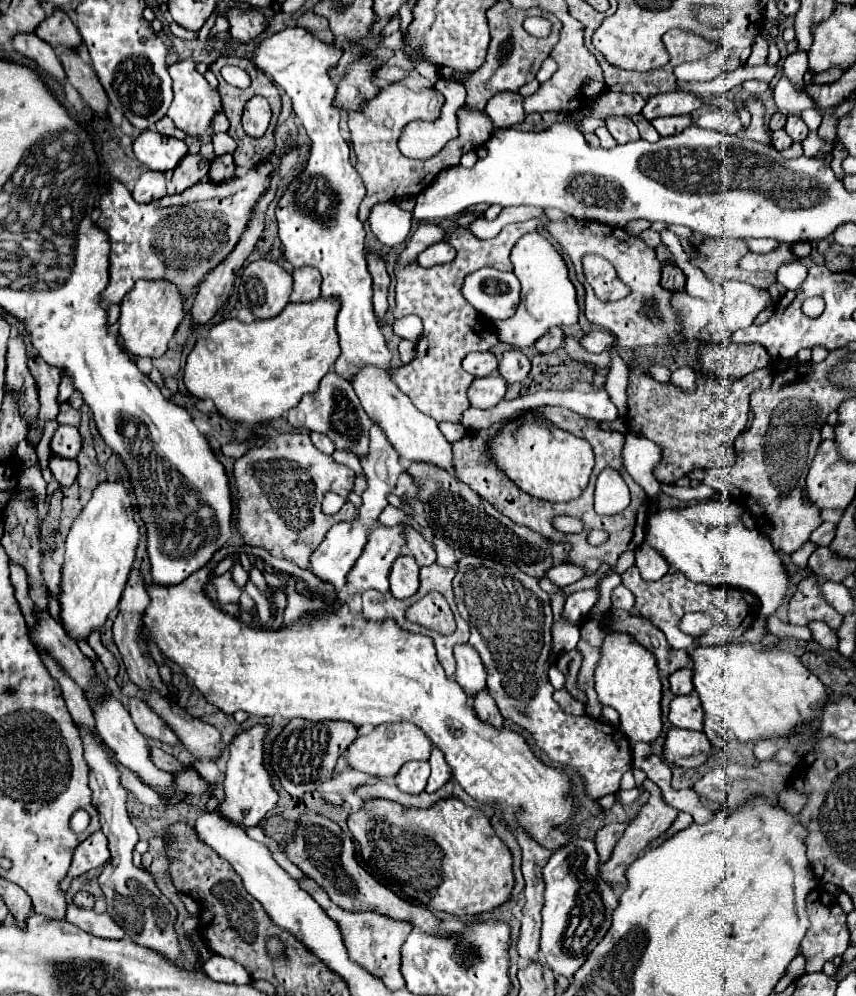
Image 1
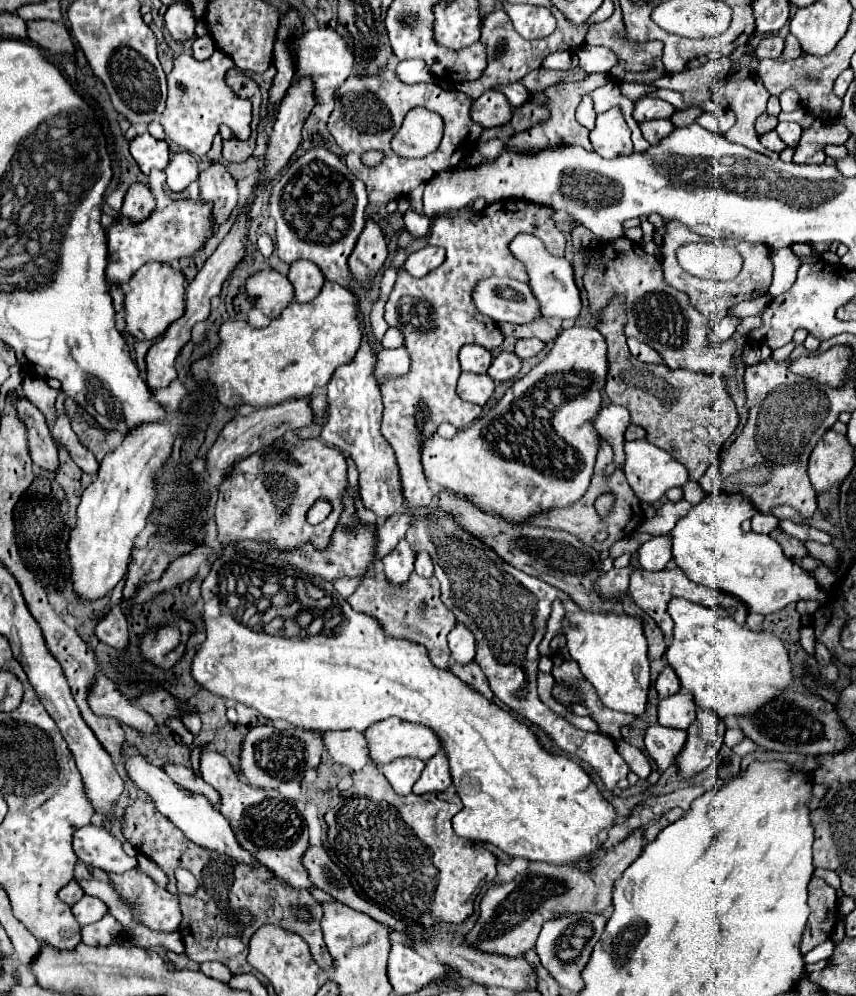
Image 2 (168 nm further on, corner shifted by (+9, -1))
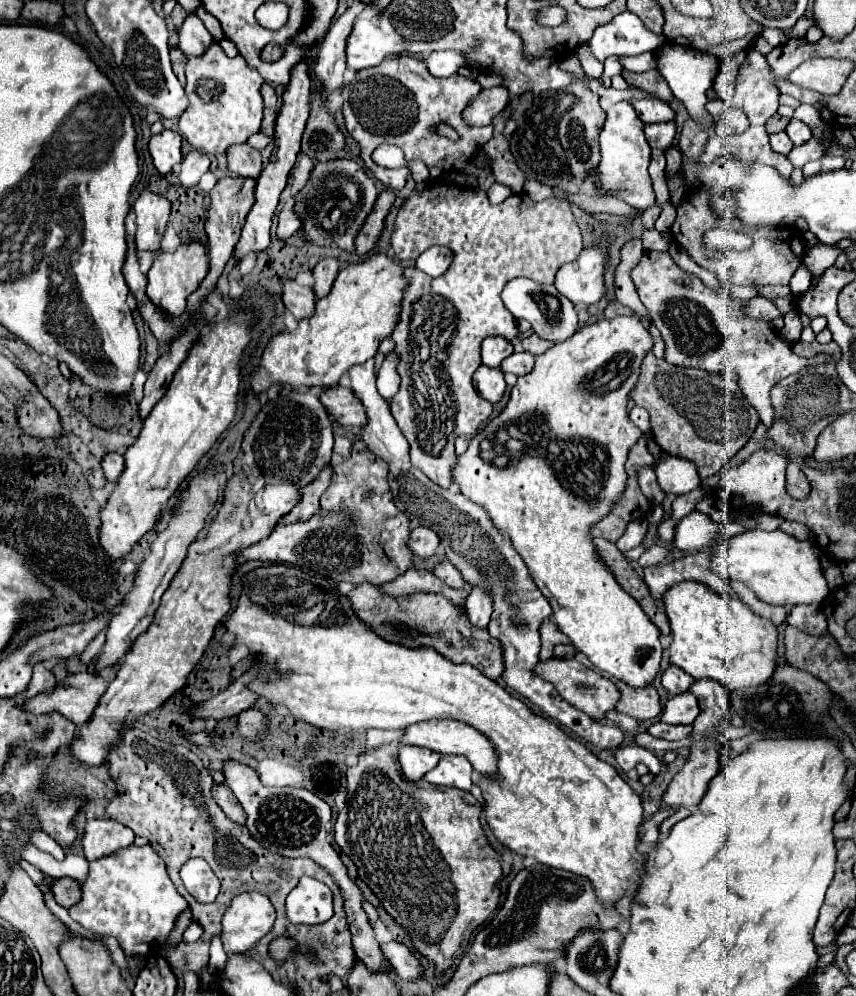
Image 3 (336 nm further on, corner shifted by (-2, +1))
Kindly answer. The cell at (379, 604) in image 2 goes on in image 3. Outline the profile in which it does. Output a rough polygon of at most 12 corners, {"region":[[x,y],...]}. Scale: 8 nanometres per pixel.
{"region":[[408,570],[380,586],[390,596],[438,592],[464,604],[468,592],[454,592],[428,570]]}

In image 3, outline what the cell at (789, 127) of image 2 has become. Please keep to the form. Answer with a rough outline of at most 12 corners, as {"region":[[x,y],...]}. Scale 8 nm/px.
{"region":[[790,120],[786,134],[794,146],[812,138],[810,128],[800,120]]}

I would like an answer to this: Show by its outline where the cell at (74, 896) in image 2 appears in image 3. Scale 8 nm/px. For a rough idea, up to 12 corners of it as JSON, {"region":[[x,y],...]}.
{"region":[[70,876],[52,882],[60,906],[70,908],[80,900],[80,882]]}

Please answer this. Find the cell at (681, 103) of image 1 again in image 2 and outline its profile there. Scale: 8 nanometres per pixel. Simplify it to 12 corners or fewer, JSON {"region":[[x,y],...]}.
{"region":[[645,96],[635,102],[637,122],[671,118],[673,104]]}

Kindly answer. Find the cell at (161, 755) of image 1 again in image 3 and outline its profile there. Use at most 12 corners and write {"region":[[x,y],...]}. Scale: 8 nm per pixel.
{"region":[[214,784],[214,796],[224,814],[246,822],[246,812],[226,784]]}

